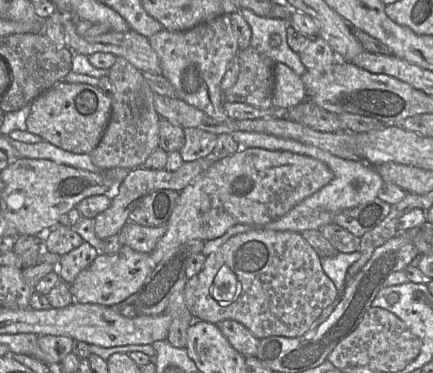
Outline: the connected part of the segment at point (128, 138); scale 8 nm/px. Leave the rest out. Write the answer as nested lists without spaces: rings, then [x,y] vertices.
[[[116,57],[109,69],[113,84],[111,115],[105,132],[90,152],[92,163],[102,172],[113,168],[132,170],[141,167],[148,156],[159,146],[159,120],[154,107],[155,93],[143,77],[143,72],[123,57]]]

